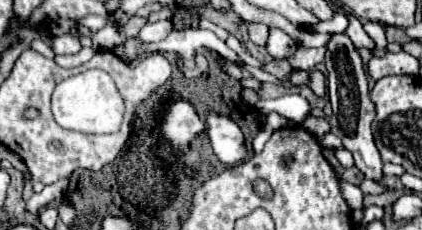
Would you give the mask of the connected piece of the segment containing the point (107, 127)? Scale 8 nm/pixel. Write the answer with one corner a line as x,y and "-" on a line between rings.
85,71
77,77
61,81
53,91
53,115
65,129
81,133
113,133
119,130
124,112
123,99
115,87
115,81
103,71

